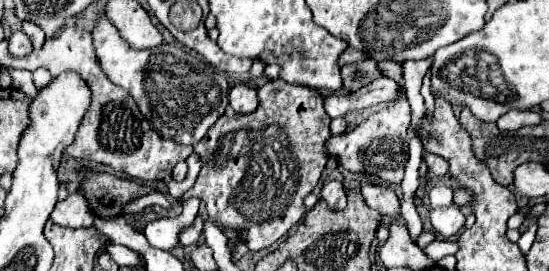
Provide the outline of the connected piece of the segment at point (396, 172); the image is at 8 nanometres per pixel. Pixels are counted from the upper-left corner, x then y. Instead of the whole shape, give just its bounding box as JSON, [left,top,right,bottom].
[328,61,410,183]

